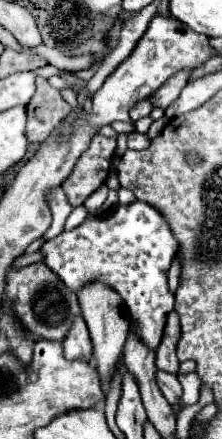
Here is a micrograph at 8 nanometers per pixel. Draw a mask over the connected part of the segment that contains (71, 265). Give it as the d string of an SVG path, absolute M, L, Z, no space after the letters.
M134 200L128 206L118 204L108 212L108 218L88 216L78 228L48 240L42 246L42 252L50 270L74 292L90 280L102 280L112 286L124 298L138 338L150 348L158 348L166 318L174 310L174 294L168 288L168 270L178 252L178 240L160 210L142 200Z

